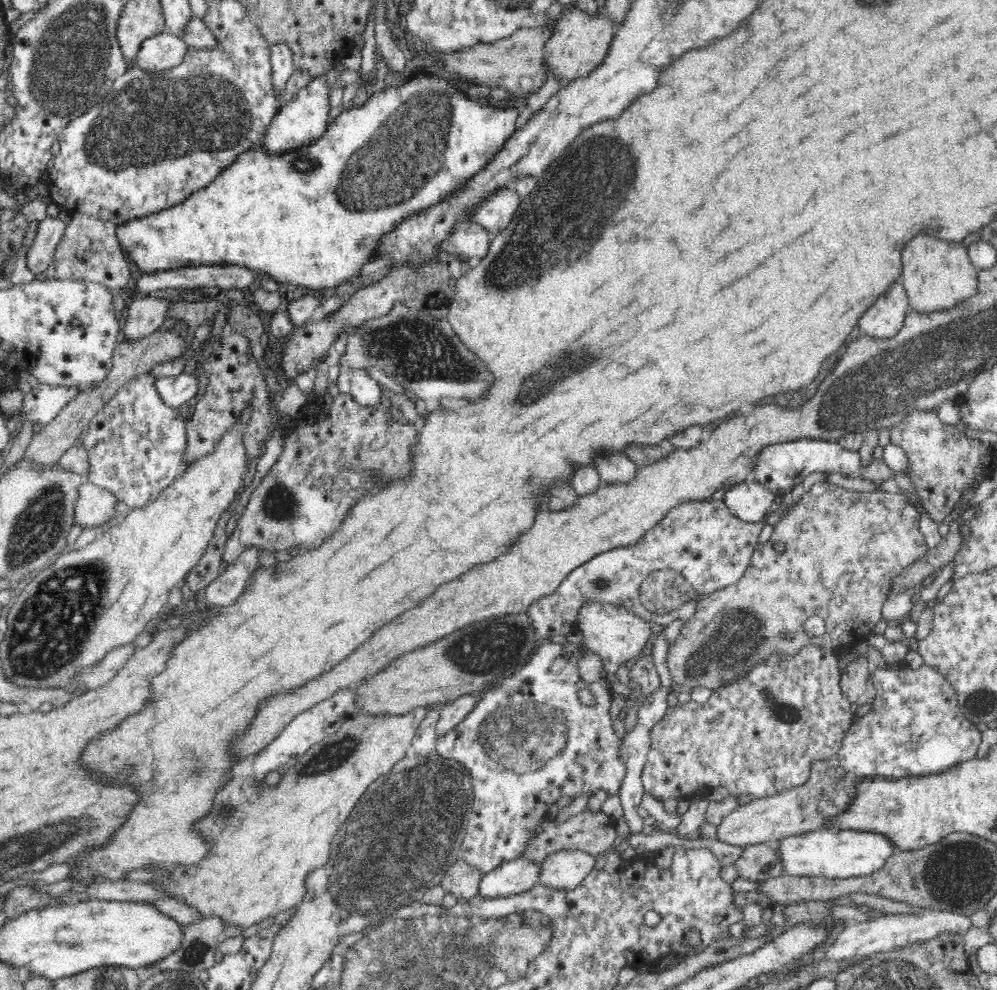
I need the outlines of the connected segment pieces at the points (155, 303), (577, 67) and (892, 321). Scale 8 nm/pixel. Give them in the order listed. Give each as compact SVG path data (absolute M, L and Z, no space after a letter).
M147 295L135 297L126 310L126 318L119 331L123 342L134 344L151 336L165 320L168 304L170 304L168 300Z
M573 5L565 9L552 26L554 34L548 42L548 63L552 67L552 74L562 74L567 80L573 81L587 77L604 64L612 50L618 26L622 26L622 23L618 24L614 20L614 14L610 14L605 6L596 6L593 11L588 11Z
M894 280L886 292L882 292L874 304L862 312L860 328L876 336L892 336L900 330L905 314L909 311L909 300L900 280Z

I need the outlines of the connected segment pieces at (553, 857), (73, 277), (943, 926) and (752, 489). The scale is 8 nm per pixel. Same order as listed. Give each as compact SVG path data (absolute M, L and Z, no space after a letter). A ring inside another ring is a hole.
M582 851L552 853L539 864L537 882L556 891L573 890L600 863L601 858Z
M74 213L71 224L66 228L66 234L62 238L62 242L58 244L58 250L54 256L54 264L48 268L46 276L48 279L56 281L86 281L89 283L97 283L104 286L104 289L117 292L120 289L126 287L130 282L130 260L128 259L128 252L125 252L124 245L120 241L120 235L118 235L118 223L114 223L112 220L102 220L79 213Z
M920 907L912 912L878 913L871 920L847 925L844 932L838 936L836 944L826 952L830 961L838 962L849 954L870 954L872 951L884 950L899 945L901 942L929 941L945 933L966 933L972 928L972 920L968 914L947 912L943 908Z
M753 478L728 487L723 503L742 520L759 523L773 500L774 492Z

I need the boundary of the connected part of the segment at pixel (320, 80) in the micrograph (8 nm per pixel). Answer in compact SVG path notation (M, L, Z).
M341 65L331 69L327 74L316 76L308 86L305 86L296 96L287 103L284 103L271 118L268 128L265 130L264 138L258 150L266 157L282 157L297 149L302 149L320 139L326 130L327 114L329 109L329 94L327 93L327 82L340 71Z

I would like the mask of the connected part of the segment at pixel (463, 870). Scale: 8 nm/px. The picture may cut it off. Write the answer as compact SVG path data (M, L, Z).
M458 858L448 870L445 870L441 878L441 886L445 893L455 895L456 898L472 899L478 894L477 886L481 874L482 872L477 868Z

